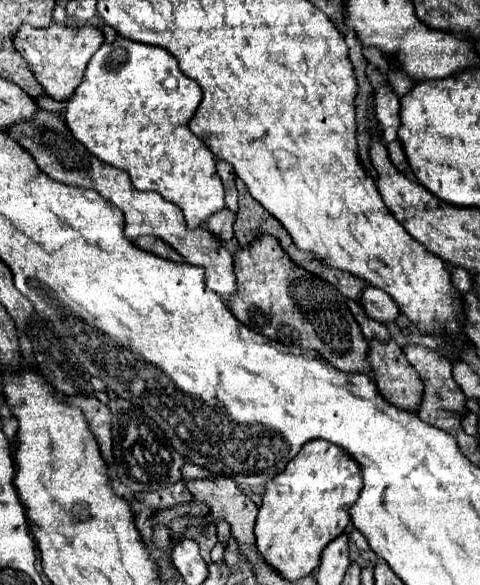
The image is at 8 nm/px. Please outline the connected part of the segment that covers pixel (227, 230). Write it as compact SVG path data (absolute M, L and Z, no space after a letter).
M223 208L223 210L219 210L217 214L213 214L205 224L207 224L207 228L209 228L217 238L221 238L223 242L227 242L227 240L233 238L235 212L231 212L229 208Z

